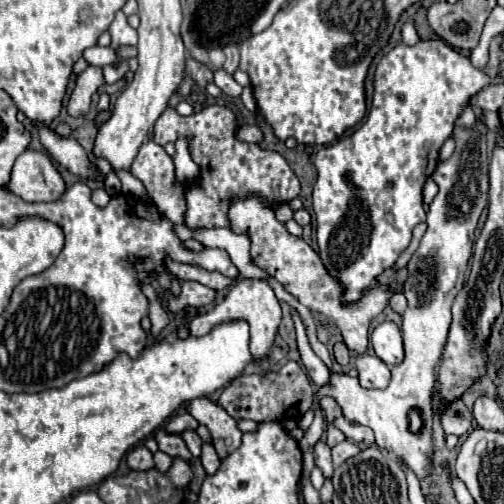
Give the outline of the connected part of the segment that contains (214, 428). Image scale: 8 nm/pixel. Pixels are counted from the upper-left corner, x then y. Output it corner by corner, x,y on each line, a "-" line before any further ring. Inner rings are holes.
209,398
187,402
187,410
199,424
209,428
219,458
231,454
235,448
241,446
243,432
237,428
237,420
227,416
227,412
223,412
223,408
219,408

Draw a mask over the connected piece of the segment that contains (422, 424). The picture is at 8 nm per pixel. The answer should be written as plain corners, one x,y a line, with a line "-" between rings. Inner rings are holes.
477,116
471,128
455,126
455,152
449,160
439,162
431,176
439,186
439,192
427,212
427,232
407,264
409,278
403,284
407,310
403,314
401,326
405,360
393,368
389,386
385,390
365,390
359,386
357,378
335,372
331,374
331,382
327,386
321,386
315,396
315,402
319,402
323,396
335,398
343,408
343,416
349,422
369,426
375,432
377,446
403,458
417,476
425,476
429,472
433,448
431,392
435,386
435,370
447,342
453,300
459,288
463,288
465,284
465,272
473,250
473,232
489,198
487,132
489,128
481,120
481,116
-
413,412
417,412
419,418
419,430
415,432
411,426

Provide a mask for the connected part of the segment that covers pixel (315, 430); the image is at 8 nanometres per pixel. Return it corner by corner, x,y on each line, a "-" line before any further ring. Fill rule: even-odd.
315,404
315,406
313,406
313,414
315,414
313,424
311,424
311,428
309,428
307,436
299,442
299,446
301,446
302,451
307,450
311,444
315,444
319,438
323,438
323,432
325,432
325,420
323,420
321,406
319,406
319,404

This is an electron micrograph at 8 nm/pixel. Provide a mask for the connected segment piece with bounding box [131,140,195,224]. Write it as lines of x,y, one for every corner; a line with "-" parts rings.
147,140
137,158
133,160
131,165
131,174
137,176
145,188
147,194
153,198
153,202
157,204
159,212
163,212
163,216
167,216
173,224
183,224
185,222
185,196
189,192
189,188
195,184
195,180
187,178
183,182
175,182
175,166
173,166
173,158
163,150
163,146
155,144
153,140

